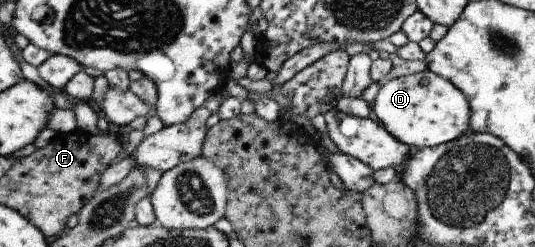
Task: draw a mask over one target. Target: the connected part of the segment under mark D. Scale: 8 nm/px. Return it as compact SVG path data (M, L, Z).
M428 70L390 79L379 85L375 99L370 103L370 111L371 117L391 137L415 149L442 145L457 139L463 131L468 130L467 99L449 81Z

